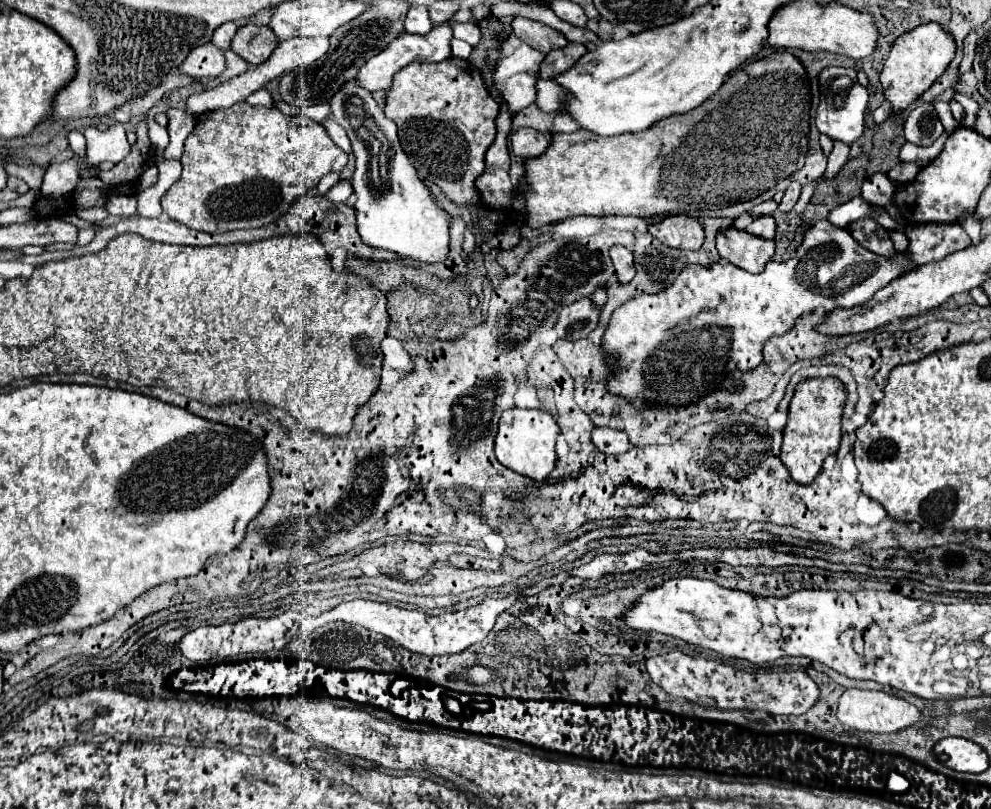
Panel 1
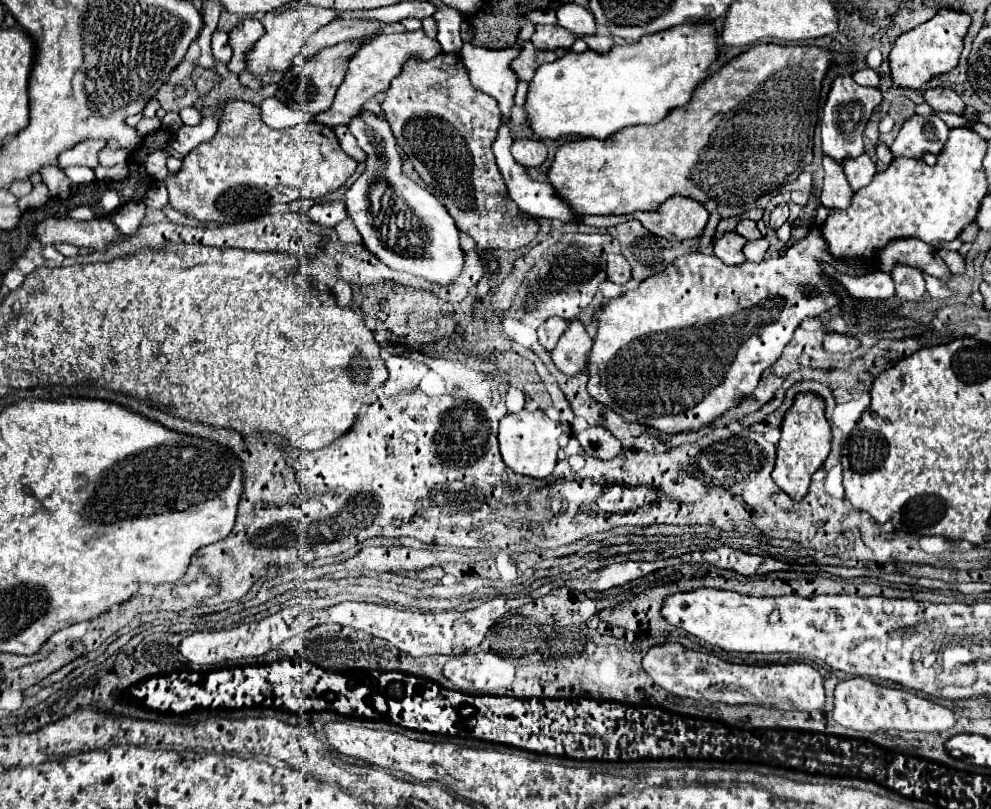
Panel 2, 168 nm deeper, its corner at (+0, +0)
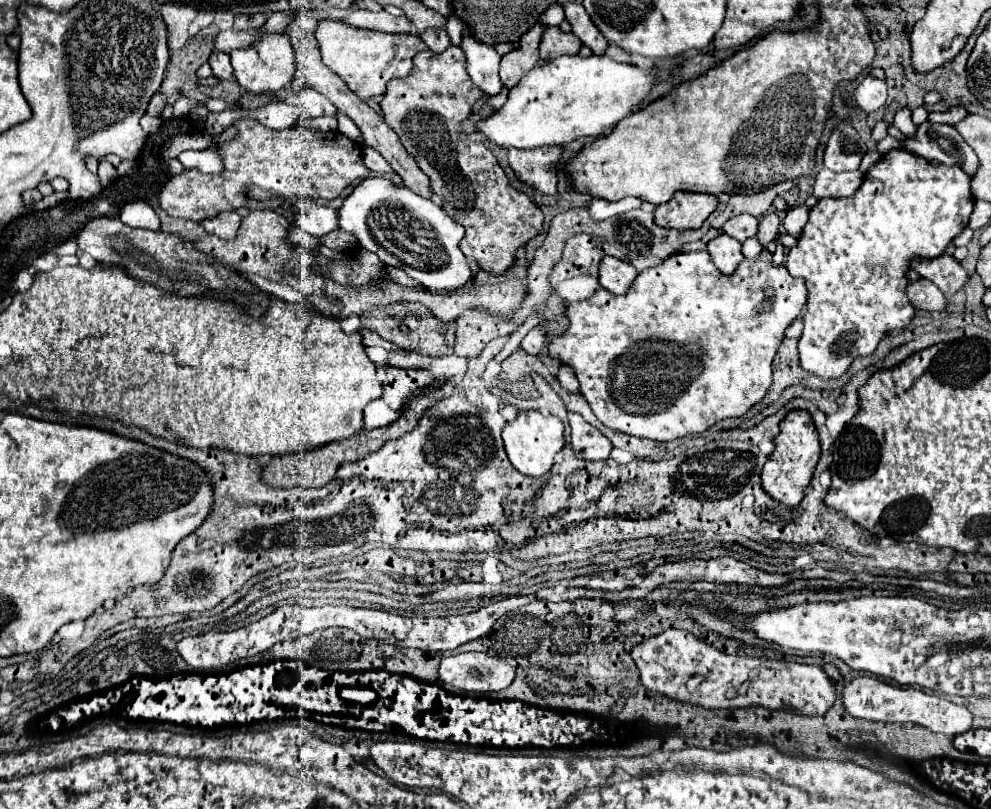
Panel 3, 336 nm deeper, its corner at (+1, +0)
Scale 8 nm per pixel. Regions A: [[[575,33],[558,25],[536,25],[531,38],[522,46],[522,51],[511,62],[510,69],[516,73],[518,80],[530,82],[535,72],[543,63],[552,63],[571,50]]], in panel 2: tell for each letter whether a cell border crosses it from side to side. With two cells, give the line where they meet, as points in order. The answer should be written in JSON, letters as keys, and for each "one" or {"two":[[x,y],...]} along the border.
{"A":{"two":[[530,40],[536,48],[541,50],[560,47],[567,50]]}}

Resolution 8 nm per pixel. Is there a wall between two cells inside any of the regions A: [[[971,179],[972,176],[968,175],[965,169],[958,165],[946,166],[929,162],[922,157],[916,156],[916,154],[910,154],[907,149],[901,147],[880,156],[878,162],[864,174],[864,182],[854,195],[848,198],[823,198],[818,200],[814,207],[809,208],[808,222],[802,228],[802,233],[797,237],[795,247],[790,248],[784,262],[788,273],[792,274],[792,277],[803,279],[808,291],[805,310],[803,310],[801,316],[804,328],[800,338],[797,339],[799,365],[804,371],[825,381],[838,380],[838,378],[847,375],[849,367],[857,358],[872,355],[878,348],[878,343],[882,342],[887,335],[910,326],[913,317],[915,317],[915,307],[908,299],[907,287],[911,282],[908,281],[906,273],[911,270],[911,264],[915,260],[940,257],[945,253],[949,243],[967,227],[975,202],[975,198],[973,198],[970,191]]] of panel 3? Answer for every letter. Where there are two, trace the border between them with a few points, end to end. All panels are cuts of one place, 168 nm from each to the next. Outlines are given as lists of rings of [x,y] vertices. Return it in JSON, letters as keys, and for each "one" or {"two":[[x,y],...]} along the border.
{"A":"one"}

